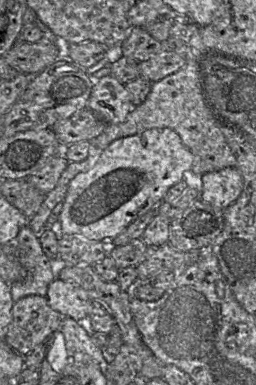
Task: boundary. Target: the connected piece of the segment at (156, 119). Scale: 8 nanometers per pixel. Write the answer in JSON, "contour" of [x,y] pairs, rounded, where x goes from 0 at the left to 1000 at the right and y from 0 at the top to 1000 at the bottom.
{"contour":[[[742,122],[738,145],[719,148],[727,164],[703,182],[613,213],[594,213],[570,260],[555,270],[523,275],[484,317],[418,322],[387,353],[348,366],[348,395],[332,416],[270,421],[219,486],[180,504],[148,553],[109,571],[109,582],[98,582],[113,584],[137,610],[156,616],[215,535],[227,527],[250,527],[277,468],[301,452],[352,442],[375,426],[398,395],[465,358],[535,351],[594,332],[664,332],[703,353],[719,379],[750,397],[746,442],[766,455],[789,457],[813,447],[922,431],[922,410],[879,361],[863,327],[844,317],[844,299],[801,260],[766,158],[773,138]]]}

